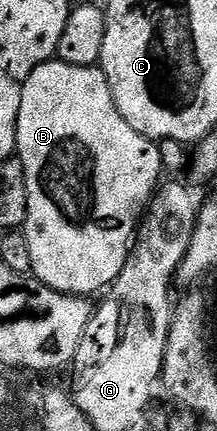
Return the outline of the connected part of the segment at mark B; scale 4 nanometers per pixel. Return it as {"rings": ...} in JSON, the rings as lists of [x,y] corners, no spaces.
{"rings":[[[58,58],[39,64],[21,85],[19,118],[16,120],[16,154],[23,163],[23,172],[26,178],[27,212],[24,214],[22,233],[29,247],[30,262],[32,263],[31,275],[54,290],[67,292],[69,296],[87,297],[88,292],[96,292],[99,288],[113,285],[127,262],[139,223],[159,187],[160,181],[158,182],[158,180],[164,171],[159,145],[138,134],[122,118],[121,112],[117,110],[113,100],[113,94],[104,72],[96,66],[70,66],[69,63],[62,63]]]}

